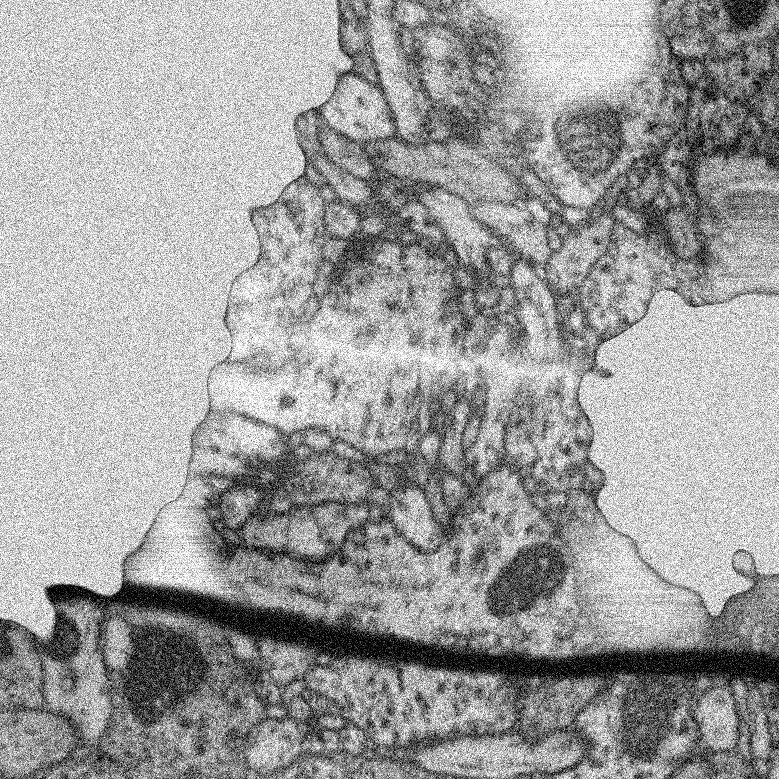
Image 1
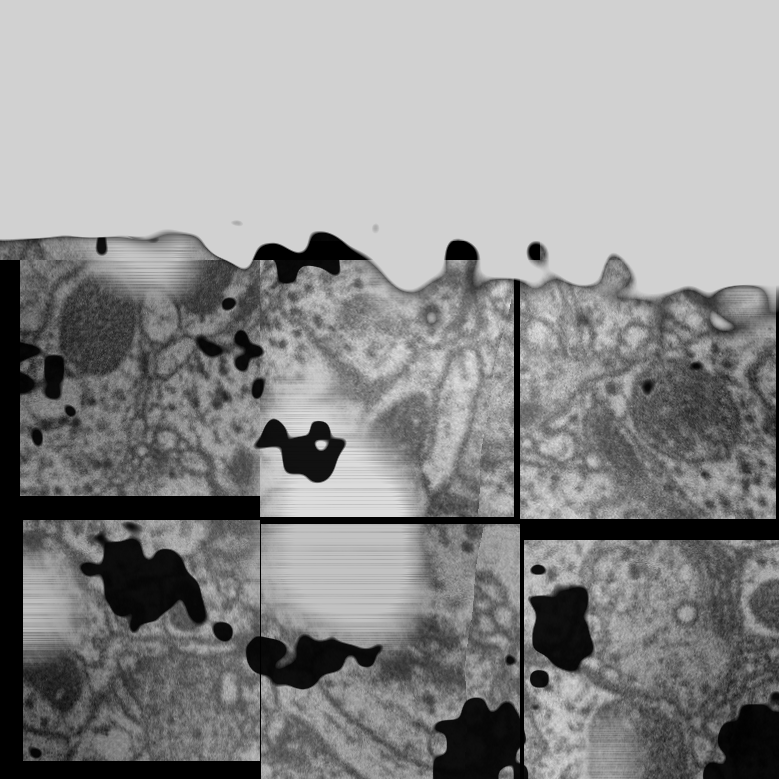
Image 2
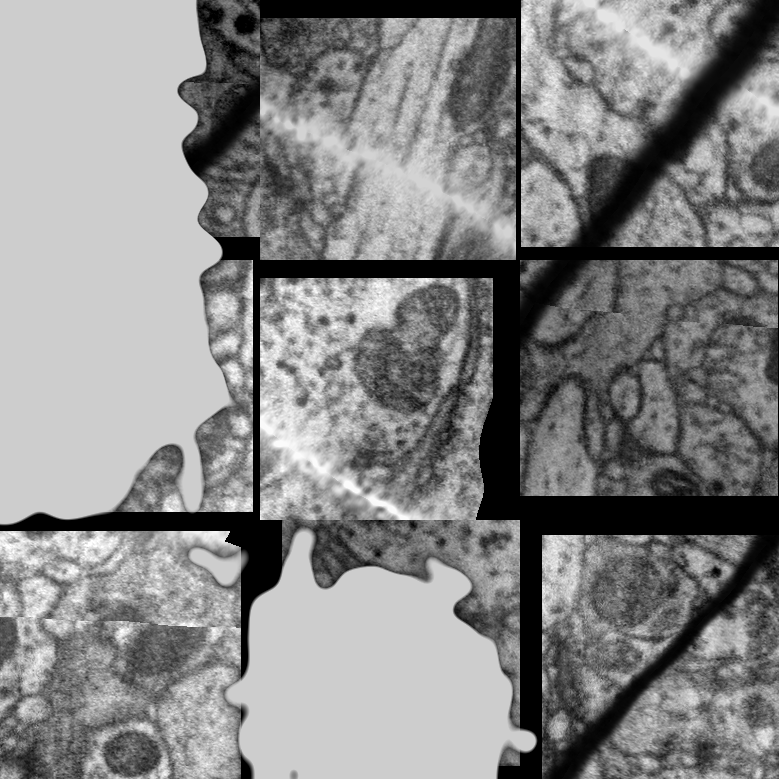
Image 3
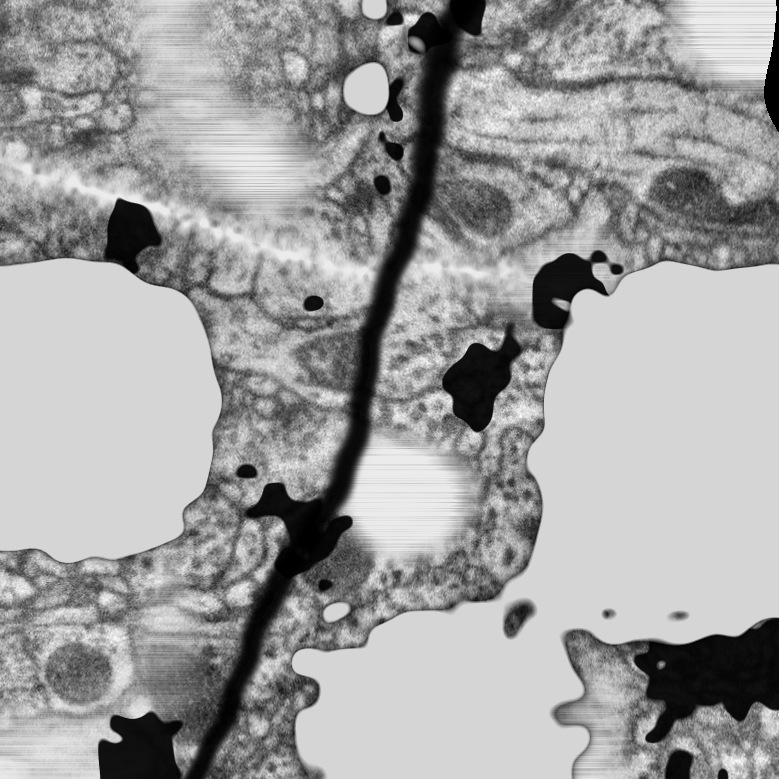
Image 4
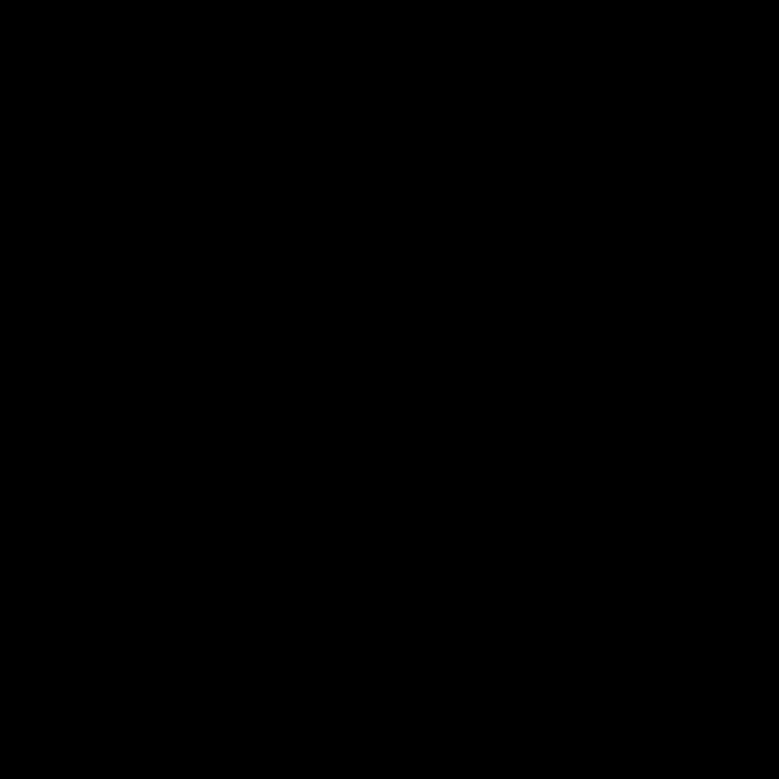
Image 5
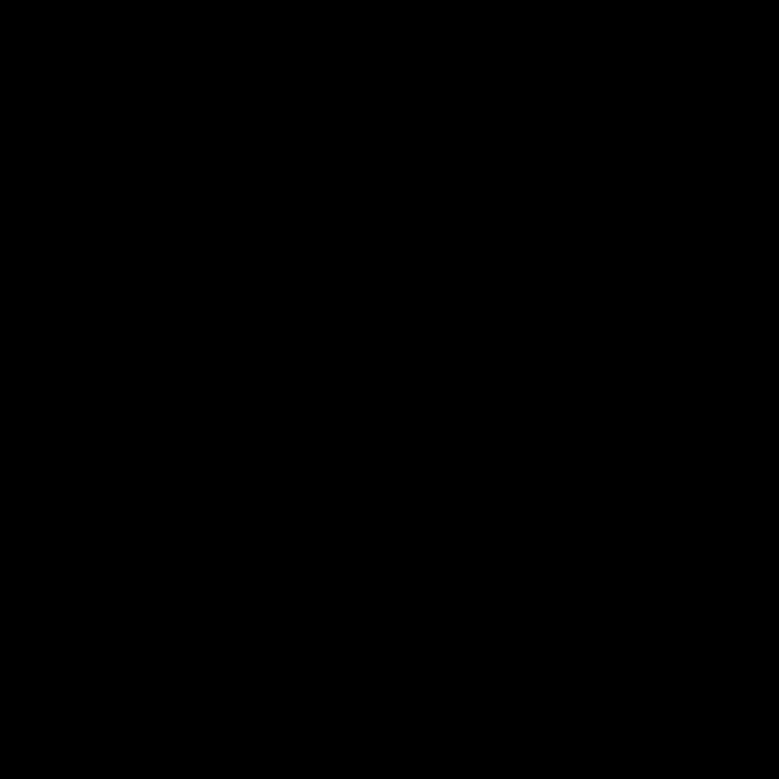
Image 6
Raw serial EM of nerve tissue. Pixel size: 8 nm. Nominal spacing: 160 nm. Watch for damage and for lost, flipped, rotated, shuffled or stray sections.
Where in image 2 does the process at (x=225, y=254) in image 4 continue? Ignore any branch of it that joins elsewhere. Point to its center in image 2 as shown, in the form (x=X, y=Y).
(x=159, y=316)

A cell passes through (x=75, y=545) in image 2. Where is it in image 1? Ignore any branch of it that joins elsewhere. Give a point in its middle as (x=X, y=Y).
(x=494, y=565)

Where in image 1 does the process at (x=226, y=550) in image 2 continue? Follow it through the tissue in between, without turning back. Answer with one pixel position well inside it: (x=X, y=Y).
(x=225, y=444)

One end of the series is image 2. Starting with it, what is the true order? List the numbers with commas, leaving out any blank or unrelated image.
2, 1, 4, 3

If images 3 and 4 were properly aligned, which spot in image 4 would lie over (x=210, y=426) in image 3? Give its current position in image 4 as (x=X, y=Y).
(x=384, y=224)

